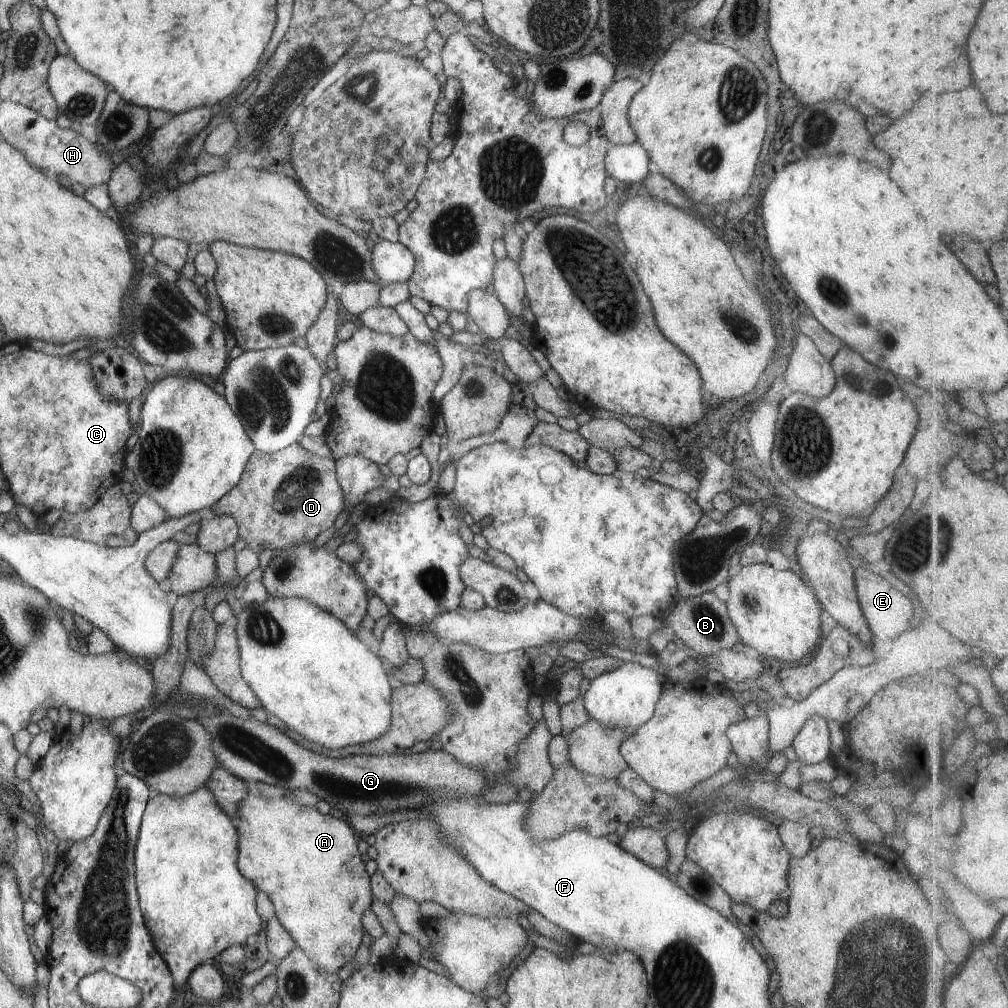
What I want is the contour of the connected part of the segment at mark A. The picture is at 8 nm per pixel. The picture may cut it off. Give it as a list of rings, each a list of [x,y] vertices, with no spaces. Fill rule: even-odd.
[[[252,789],[247,797],[239,802],[235,821],[237,822],[237,833],[239,834],[237,867],[240,874],[252,881],[258,891],[265,892],[270,897],[272,904],[275,906],[275,916],[280,921],[280,924],[290,932],[290,936],[294,939],[296,946],[304,951],[304,954],[313,962],[318,972],[326,975],[338,973],[344,964],[349,964],[354,959],[356,951],[360,948],[362,938],[366,934],[363,916],[365,911],[371,910],[374,902],[373,892],[371,891],[371,876],[366,872],[365,863],[362,861],[358,846],[356,845],[358,839],[356,839],[352,831],[352,825],[349,820],[344,819],[335,812],[328,813],[327,815],[321,814],[315,806],[304,806],[290,798],[268,798],[261,795],[259,791]]]

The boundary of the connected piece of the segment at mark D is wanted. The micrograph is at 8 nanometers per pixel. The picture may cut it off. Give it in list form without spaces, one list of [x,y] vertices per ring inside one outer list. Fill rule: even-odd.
[[[296,442],[270,454],[255,448],[237,485],[215,502],[210,511],[213,516],[232,516],[238,523],[239,537],[252,550],[261,553],[268,549],[281,551],[302,542],[314,541],[316,536],[334,525],[334,521],[345,508],[344,493],[337,479],[336,461],[312,453]]]

